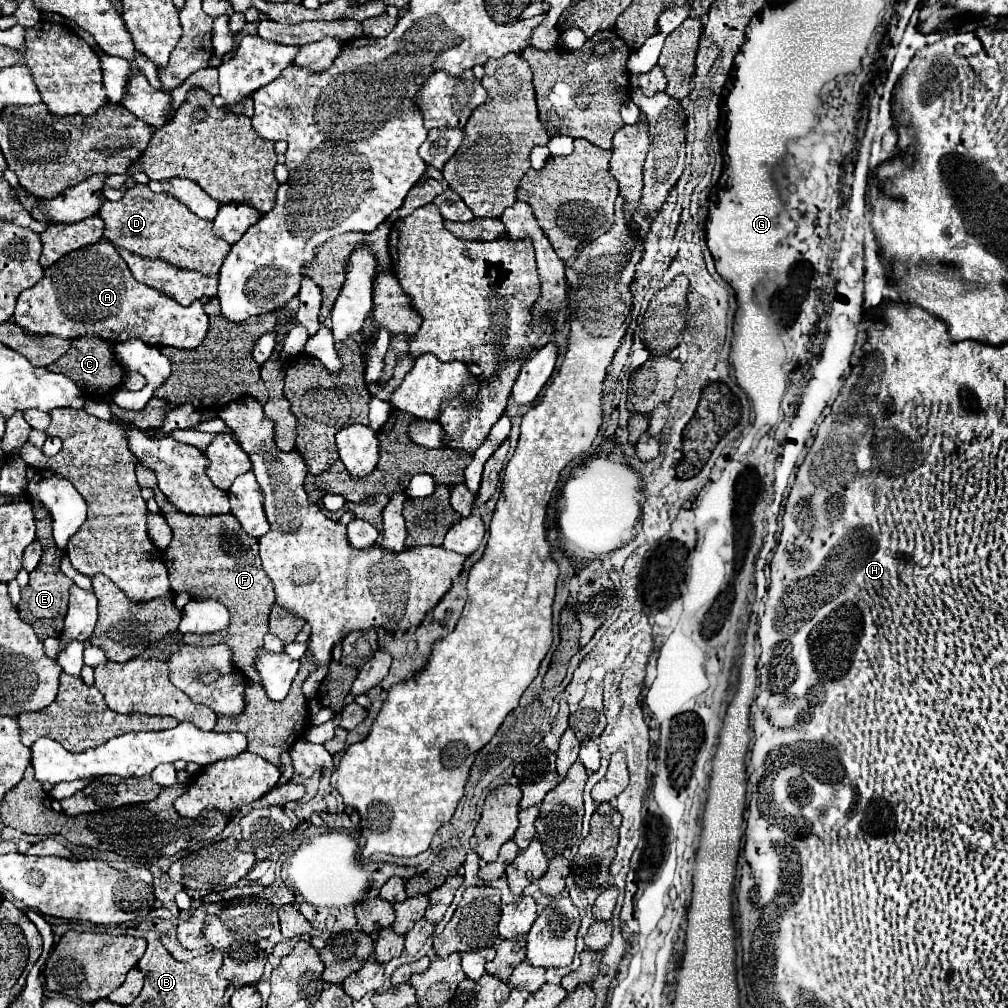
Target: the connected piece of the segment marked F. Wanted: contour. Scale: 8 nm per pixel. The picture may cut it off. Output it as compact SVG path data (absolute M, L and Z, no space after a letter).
M137 463L135 473L141 488L153 490L157 505L161 507L167 523L173 529L173 541L165 549L165 557L171 563L169 567L171 589L175 593L189 593L191 599L197 599L197 601L215 599L223 603L231 613L231 625L225 631L207 633L207 635L189 633L189 635L183 635L183 643L189 643L195 647L211 647L217 643L225 643L233 651L231 655L233 665L239 667L247 679L255 679L259 683L261 677L255 671L253 663L255 663L257 649L263 647L263 637L269 633L269 613L275 603L275 591L273 591L271 579L267 577L261 565L257 539L247 535L231 513L199 517L199 515L183 515L175 511L167 503L167 497L161 495L152 470Z

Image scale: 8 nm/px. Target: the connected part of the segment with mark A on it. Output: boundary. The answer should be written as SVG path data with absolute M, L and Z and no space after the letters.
M109 241L67 253L45 269L43 279L17 299L13 321L35 335L59 335L75 339L95 335L111 343L141 339L151 347L195 349L209 331L203 305L179 305L157 289L139 283Z

